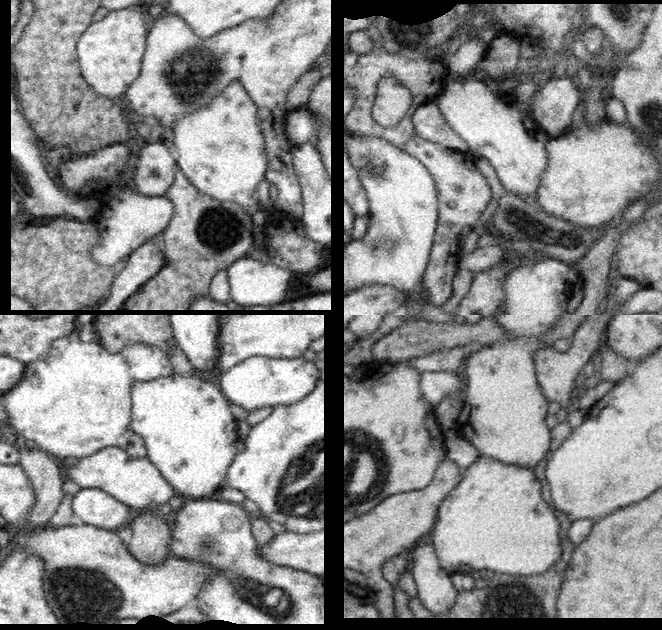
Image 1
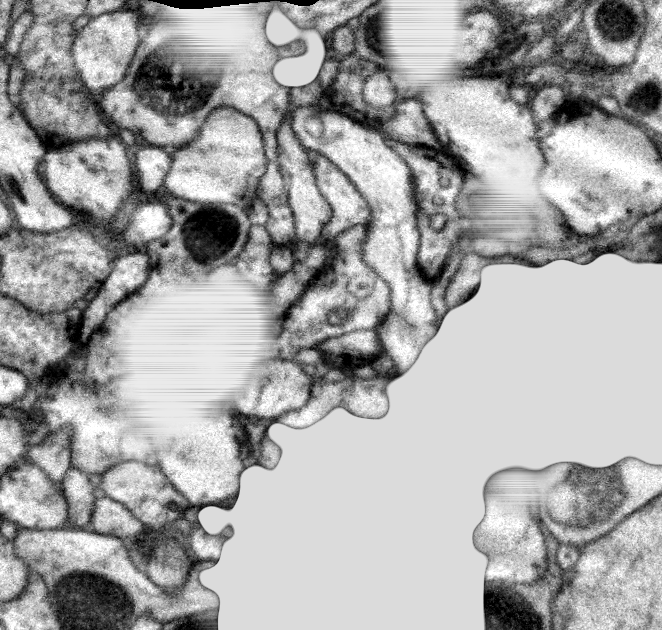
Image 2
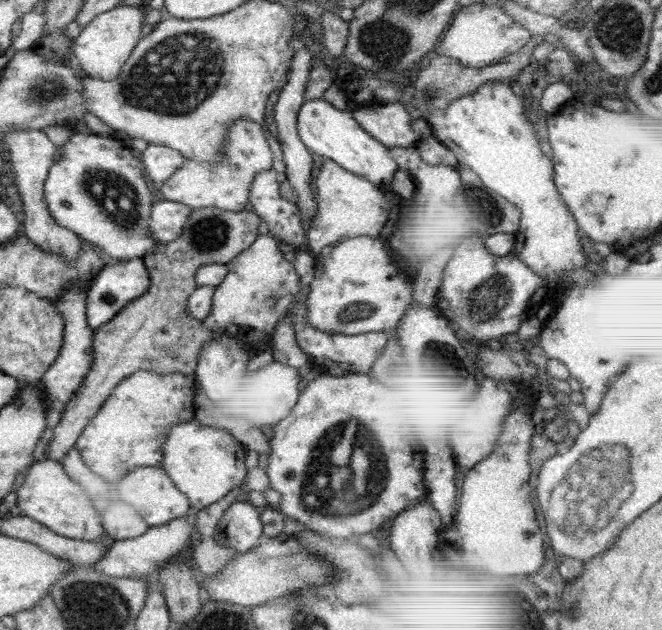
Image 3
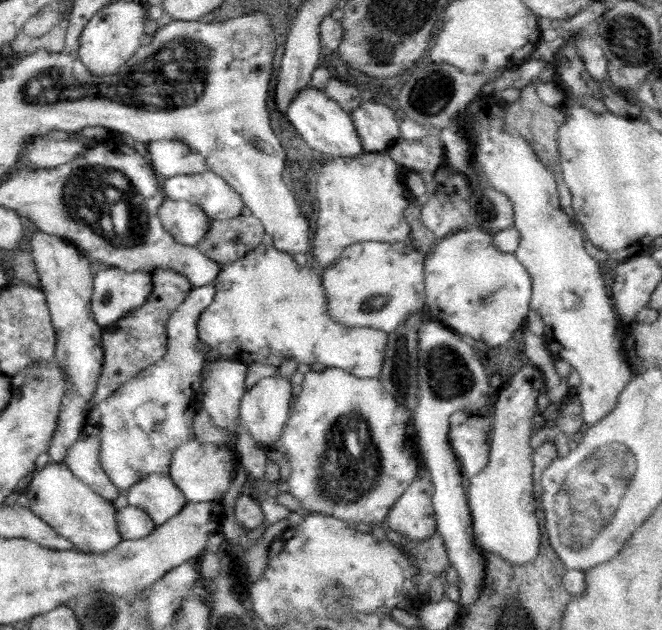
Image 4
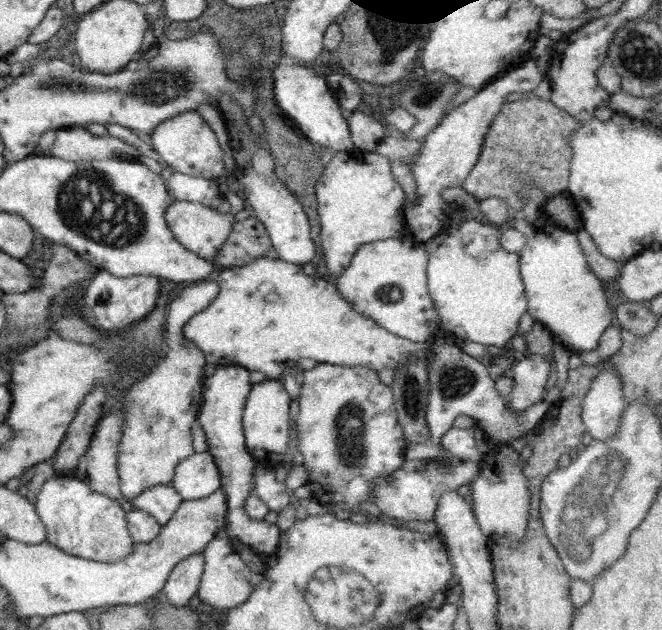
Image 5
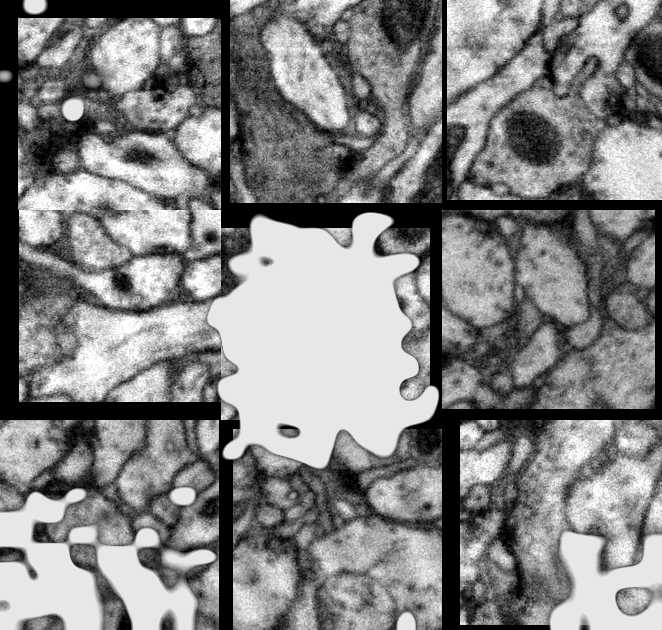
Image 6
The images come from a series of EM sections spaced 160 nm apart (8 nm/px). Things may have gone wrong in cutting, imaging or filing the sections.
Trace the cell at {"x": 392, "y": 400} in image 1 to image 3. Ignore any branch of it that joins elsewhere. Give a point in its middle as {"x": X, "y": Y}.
{"x": 341, "y": 494}

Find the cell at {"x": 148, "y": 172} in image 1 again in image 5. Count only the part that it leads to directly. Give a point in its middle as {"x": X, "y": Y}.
{"x": 186, "y": 142}

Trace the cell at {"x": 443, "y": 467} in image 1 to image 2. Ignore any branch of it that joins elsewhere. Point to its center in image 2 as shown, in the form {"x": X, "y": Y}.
{"x": 97, "y": 593}

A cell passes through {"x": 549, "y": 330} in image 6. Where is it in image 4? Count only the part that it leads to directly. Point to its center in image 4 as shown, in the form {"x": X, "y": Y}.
{"x": 501, "y": 499}

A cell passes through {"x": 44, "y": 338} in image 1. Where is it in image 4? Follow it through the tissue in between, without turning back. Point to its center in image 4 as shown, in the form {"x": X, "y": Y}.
{"x": 19, "y": 333}

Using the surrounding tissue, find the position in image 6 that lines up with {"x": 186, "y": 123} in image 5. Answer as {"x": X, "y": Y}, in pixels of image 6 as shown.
{"x": 203, "y": 141}

